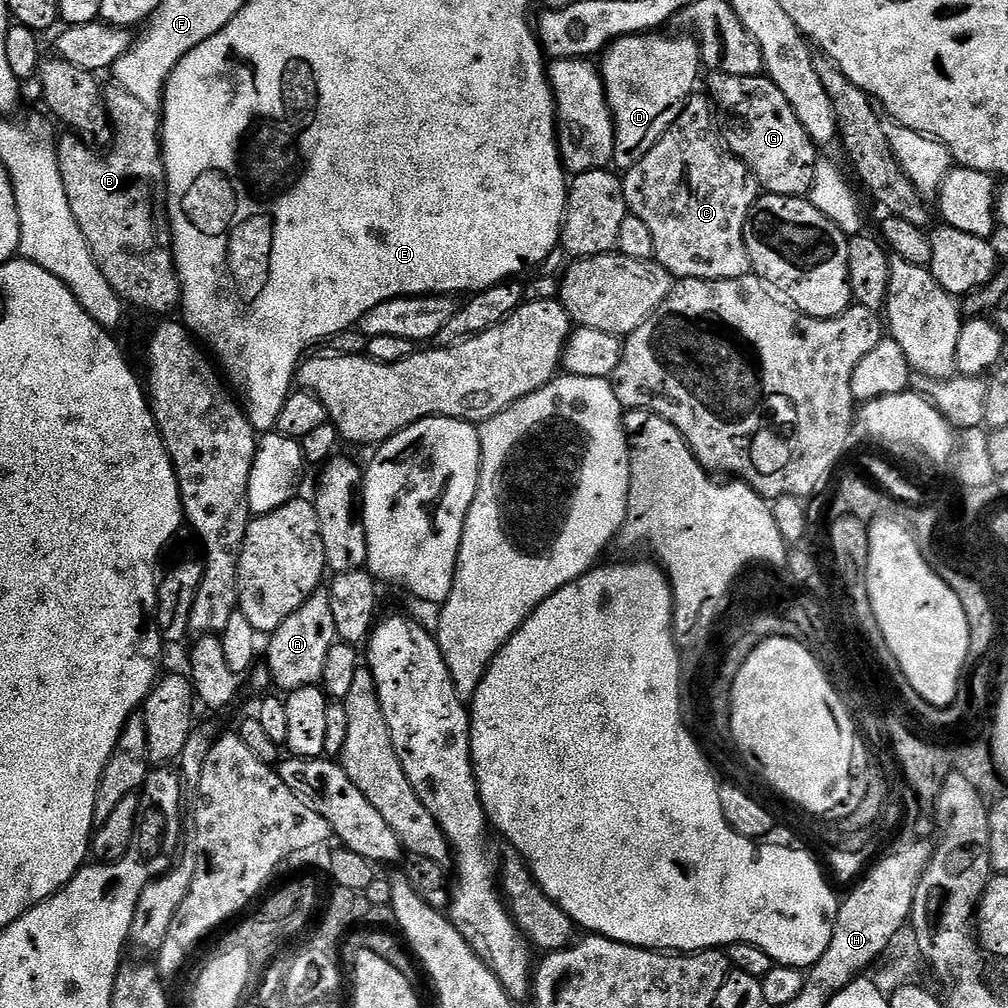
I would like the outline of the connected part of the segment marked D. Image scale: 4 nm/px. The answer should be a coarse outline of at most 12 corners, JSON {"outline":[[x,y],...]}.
{"outline":[[688,34],[602,53],[615,167],[642,162],[702,73]]}

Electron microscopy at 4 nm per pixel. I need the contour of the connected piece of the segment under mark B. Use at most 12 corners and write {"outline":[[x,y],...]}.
{"outline":[[106,92],[101,154],[58,140],[66,198],[125,305],[177,311],[162,116]]}

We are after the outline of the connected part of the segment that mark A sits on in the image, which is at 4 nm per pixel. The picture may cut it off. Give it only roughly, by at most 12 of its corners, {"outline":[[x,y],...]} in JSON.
{"outline":[[317,590],[267,640],[266,667],[285,693],[319,685],[338,643]]}

